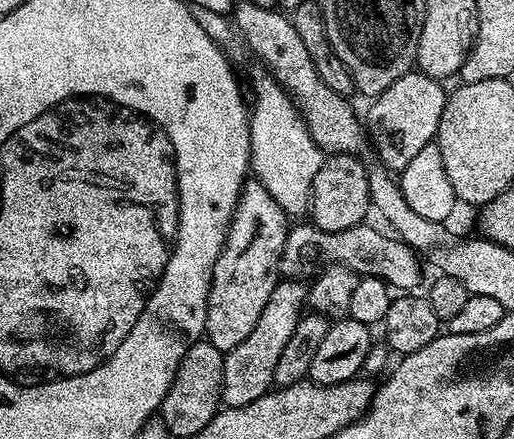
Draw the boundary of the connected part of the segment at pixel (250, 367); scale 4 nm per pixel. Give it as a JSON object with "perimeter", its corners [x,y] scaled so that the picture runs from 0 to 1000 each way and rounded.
{"perimeter":[[[545,638],[531,656],[531,674],[523,674],[523,692],[516,692],[492,756],[484,756],[484,765],[477,765],[477,774],[469,774],[461,793],[436,804],[436,927],[492,920],[492,911],[516,902],[519,891],[529,886],[539,847],[539,820],[562,765],[570,765],[570,747],[578,747],[582,727],[593,713],[599,654],[588,649],[591,645],[582,638]]]}

